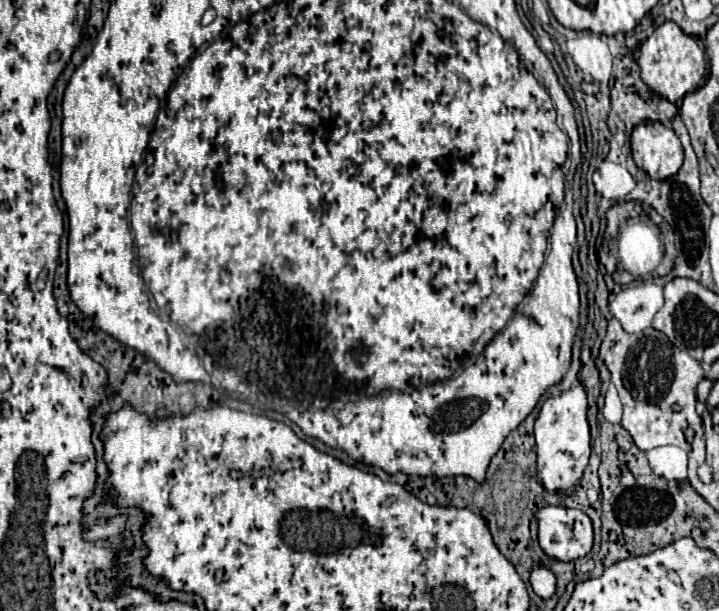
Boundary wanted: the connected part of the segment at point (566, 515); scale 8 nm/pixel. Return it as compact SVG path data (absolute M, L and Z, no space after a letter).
M542 507L536 517L538 543L548 557L568 563L590 553L592 523L582 511L566 507Z

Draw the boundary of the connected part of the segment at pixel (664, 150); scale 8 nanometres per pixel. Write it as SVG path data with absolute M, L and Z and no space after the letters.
M644 121L632 131L632 155L636 165L652 179L668 179L678 173L684 161L680 139L672 127L660 121Z

